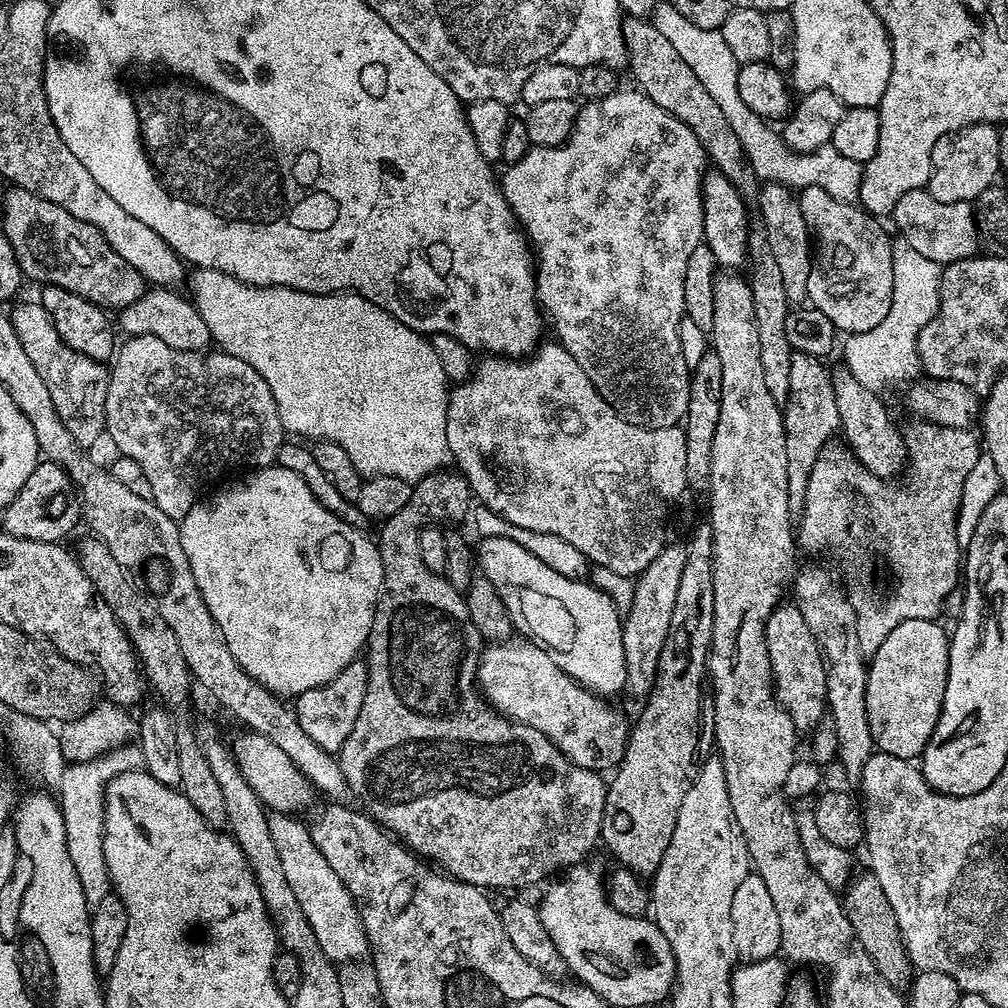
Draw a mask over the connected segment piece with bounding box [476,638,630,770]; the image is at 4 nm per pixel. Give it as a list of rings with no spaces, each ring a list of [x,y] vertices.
[[[520,638],[489,643],[480,653],[476,683],[495,711],[546,734],[546,738],[560,748],[560,753],[578,766],[612,770],[624,757],[630,720],[618,709],[611,708],[607,699],[583,688],[574,677],[565,674],[553,662],[551,652],[539,644]]]

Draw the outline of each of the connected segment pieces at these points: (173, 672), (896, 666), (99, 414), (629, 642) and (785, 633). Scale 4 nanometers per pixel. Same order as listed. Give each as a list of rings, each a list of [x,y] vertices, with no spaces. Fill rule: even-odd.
[[[91,538],[92,540],[84,540],[80,544],[80,552],[78,551],[78,559],[82,570],[86,574],[86,578],[90,578],[90,582],[96,587],[96,594],[100,599],[106,602],[106,606],[110,606],[110,610],[114,614],[114,618],[123,626],[124,632],[128,635],[128,640],[132,643],[132,648],[136,651],[136,657],[140,667],[146,677],[147,683],[154,691],[160,695],[159,703],[166,706],[172,719],[175,721],[178,746],[178,763],[181,782],[179,791],[184,793],[184,796],[190,802],[190,806],[194,806],[194,810],[198,810],[198,814],[202,814],[202,818],[212,827],[223,829],[228,823],[226,818],[226,805],[222,799],[222,789],[218,786],[218,781],[215,780],[214,774],[210,771],[210,762],[206,762],[206,754],[202,752],[202,746],[196,737],[196,729],[188,720],[188,691],[194,688],[194,679],[192,673],[189,672],[186,659],[182,656],[181,647],[178,646],[178,640],[174,636],[169,623],[162,618],[159,613],[157,601],[141,585],[136,585],[132,581],[133,573],[128,571],[119,564],[114,558],[111,550],[104,545],[104,541],[99,538]]]
[[[911,620],[894,626],[870,658],[866,714],[873,745],[894,758],[915,761],[934,739],[942,698],[946,694],[950,636],[936,620]]]
[[[39,302],[32,304],[20,304],[16,309],[11,309],[12,325],[22,342],[22,350],[26,350],[28,357],[34,362],[38,374],[46,382],[50,390],[50,398],[54,398],[54,410],[58,410],[58,418],[62,418],[62,426],[70,432],[74,442],[78,442],[81,448],[91,449],[91,444],[96,444],[105,435],[104,419],[106,418],[106,390],[108,389],[109,369],[103,363],[94,358],[86,358],[86,354],[78,354],[78,350],[70,350],[62,338],[58,338],[58,330],[54,330],[54,322],[50,314]]]
[[[665,545],[658,558],[637,577],[631,606],[621,623],[620,643],[623,646],[623,660],[626,666],[625,689],[639,698],[647,697],[656,684],[658,660],[669,633],[670,617],[673,614],[674,598],[685,566],[685,547]]]
[[[792,602],[781,603],[768,615],[764,637],[768,643],[768,657],[772,667],[772,687],[776,694],[777,704],[787,710],[796,729],[815,729],[821,723],[819,720],[823,714],[825,717],[828,698],[828,669],[824,663],[824,653],[820,651],[820,643],[814,638],[814,634],[810,634],[810,626],[806,626],[806,618],[802,618],[800,609]]]

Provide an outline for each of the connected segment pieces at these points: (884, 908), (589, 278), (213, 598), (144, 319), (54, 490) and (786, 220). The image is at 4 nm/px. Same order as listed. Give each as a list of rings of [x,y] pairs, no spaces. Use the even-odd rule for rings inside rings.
[[[870,874],[858,876],[842,892],[842,903],[846,918],[850,918],[850,926],[854,926],[854,934],[858,938],[858,942],[862,942],[862,950],[866,950],[866,954],[870,954],[878,974],[882,974],[882,978],[886,978],[886,982],[890,982],[892,988],[897,990],[907,989],[914,979],[914,965],[908,956],[908,951],[904,949],[904,939],[898,930],[894,910],[890,910],[890,902],[886,900],[886,894],[882,890],[882,886],[878,886],[878,878],[874,878]]]
[[[617,90],[610,93],[608,97],[600,99],[589,99],[583,107],[577,111],[576,122],[572,125],[572,132],[569,134],[565,143],[558,146],[546,146],[545,148],[529,147],[525,156],[518,158],[518,162],[507,165],[499,177],[500,189],[504,191],[506,202],[512,208],[512,212],[516,216],[516,223],[524,230],[525,236],[528,237],[528,243],[534,253],[534,267],[536,269],[536,295],[539,303],[542,305],[543,311],[546,313],[547,323],[556,331],[555,339],[570,354],[570,358],[574,358],[574,362],[578,362],[578,366],[582,366],[582,371],[586,373],[586,378],[590,378],[590,382],[594,386],[594,390],[598,390],[598,394],[602,394],[604,401],[616,411],[622,419],[630,422],[630,426],[638,426],[646,430],[662,430],[663,428],[675,428],[683,421],[684,415],[688,412],[690,406],[690,382],[688,381],[690,369],[683,357],[683,346],[680,341],[680,323],[685,319],[684,315],[684,287],[686,286],[686,262],[690,262],[690,254],[694,254],[694,250],[698,250],[698,246],[704,243],[704,215],[702,214],[702,182],[706,171],[706,157],[702,146],[698,142],[698,138],[694,136],[693,130],[686,126],[685,122],[679,121],[674,114],[667,113],[661,106],[656,105],[651,98],[645,96],[640,90],[634,92],[624,92]]]
[[[279,466],[271,468],[257,468],[249,471],[244,484],[232,484],[213,496],[205,495],[199,501],[197,507],[191,508],[185,514],[180,524],[180,541],[182,550],[190,562],[190,570],[193,571],[194,579],[205,599],[206,606],[213,616],[216,629],[220,638],[228,645],[230,653],[237,659],[238,665],[247,669],[250,678],[254,679],[266,690],[273,692],[280,698],[295,698],[302,695],[306,690],[314,690],[314,686],[322,686],[330,682],[351,660],[357,659],[365,651],[370,626],[374,622],[376,603],[380,601],[380,592],[384,588],[384,567],[380,557],[380,549],[377,541],[372,540],[361,529],[350,526],[342,518],[330,514],[318,498],[294,474],[294,470],[286,470]]]
[[[152,286],[142,294],[142,298],[138,298],[138,302],[134,302],[130,306],[119,309],[120,324],[118,320],[118,328],[121,333],[128,336],[153,336],[154,338],[162,338],[162,342],[166,342],[166,346],[174,346],[174,350],[186,350],[187,352],[203,352],[212,344],[212,335],[206,326],[206,322],[202,318],[202,314],[198,314],[195,303],[187,295],[179,296],[179,291],[173,290],[168,286]]]
[[[44,460],[37,464],[34,474],[30,474],[30,478],[26,478],[26,486],[22,486],[18,498],[14,498],[14,502],[3,512],[2,520],[4,520],[3,531],[8,532],[14,538],[26,538],[27,540],[50,542],[51,544],[61,543],[65,539],[63,536],[70,535],[75,530],[76,523],[81,523],[82,520],[78,492],[68,471],[62,465],[54,463],[53,460]]]
[[[775,182],[765,183],[760,189],[758,215],[764,220],[766,234],[770,238],[770,250],[774,250],[774,258],[782,274],[782,286],[786,286],[789,301],[803,301],[808,294],[814,244],[810,239],[806,218],[802,218],[799,199],[791,187]]]

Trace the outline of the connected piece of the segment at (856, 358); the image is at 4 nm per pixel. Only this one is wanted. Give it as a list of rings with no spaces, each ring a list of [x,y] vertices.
[[[892,240],[892,257],[894,258],[894,294],[890,302],[890,314],[874,326],[874,330],[853,332],[844,344],[843,363],[866,386],[866,390],[877,394],[891,384],[907,385],[921,375],[918,358],[918,334],[926,322],[936,316],[940,305],[940,273],[942,266],[930,262],[923,254],[918,254],[905,240]]]

